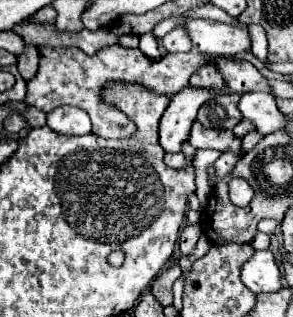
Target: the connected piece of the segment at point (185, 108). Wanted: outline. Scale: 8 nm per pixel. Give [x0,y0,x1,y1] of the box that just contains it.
[159,86,215,152]

